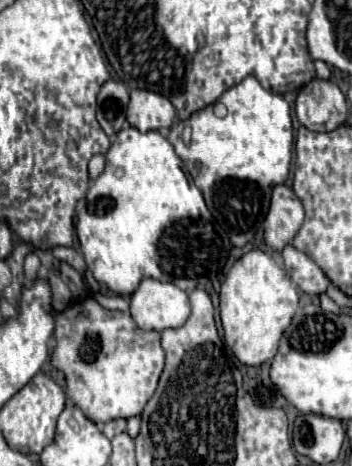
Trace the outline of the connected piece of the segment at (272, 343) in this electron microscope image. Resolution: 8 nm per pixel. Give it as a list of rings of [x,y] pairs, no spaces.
[[[253,249],[237,259],[237,263],[231,267],[225,283],[221,285],[219,299],[225,343],[231,347],[235,357],[241,363],[253,367],[271,361],[277,353],[279,339],[289,327],[299,305],[297,287],[293,285],[285,269],[279,267],[279,263],[271,255],[263,253],[261,249]]]

